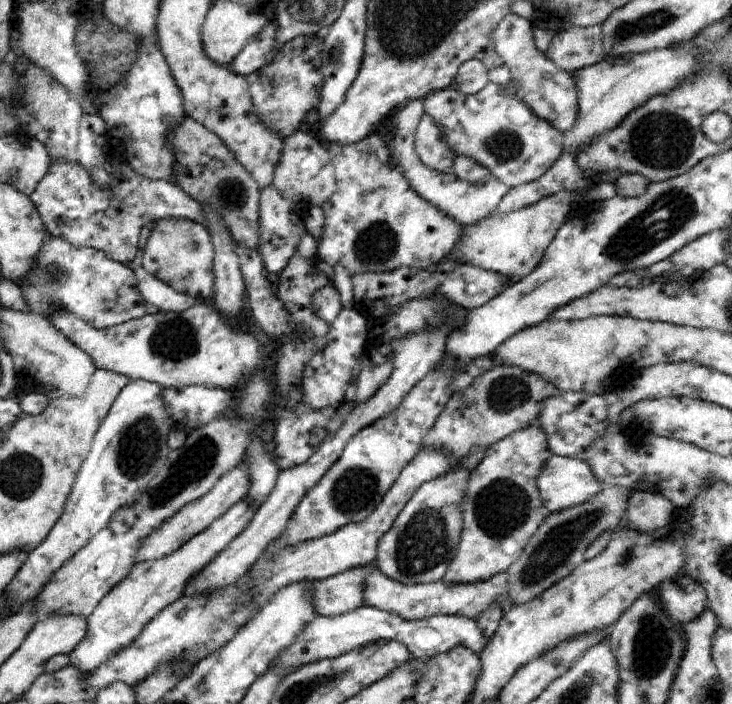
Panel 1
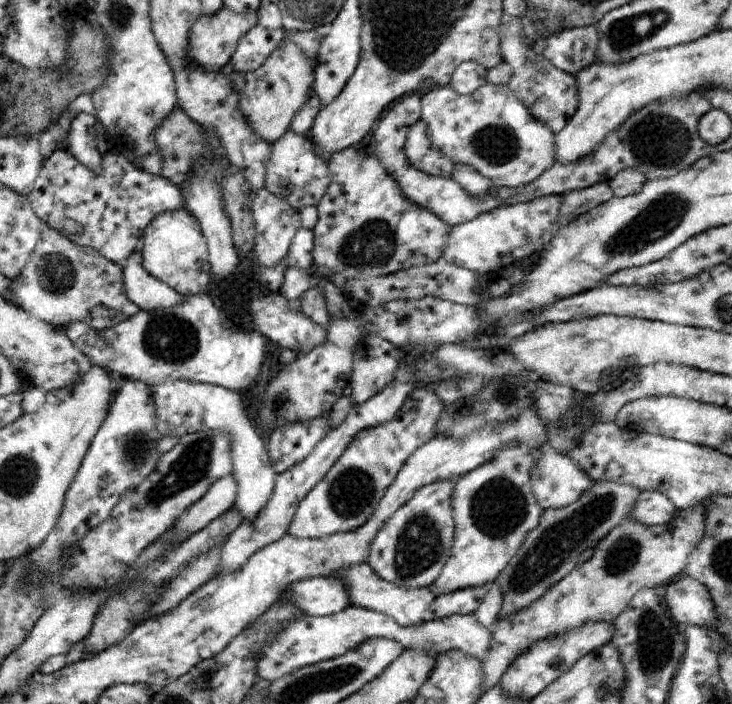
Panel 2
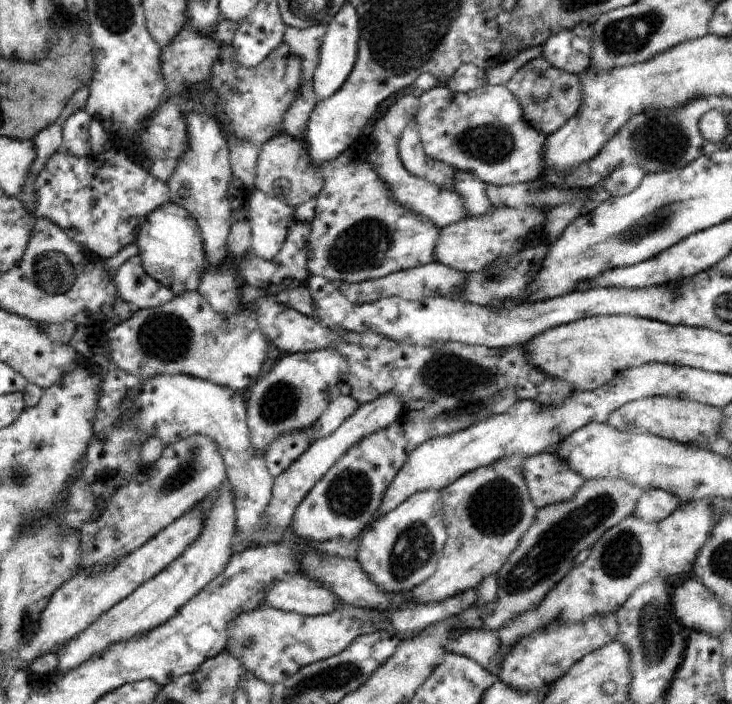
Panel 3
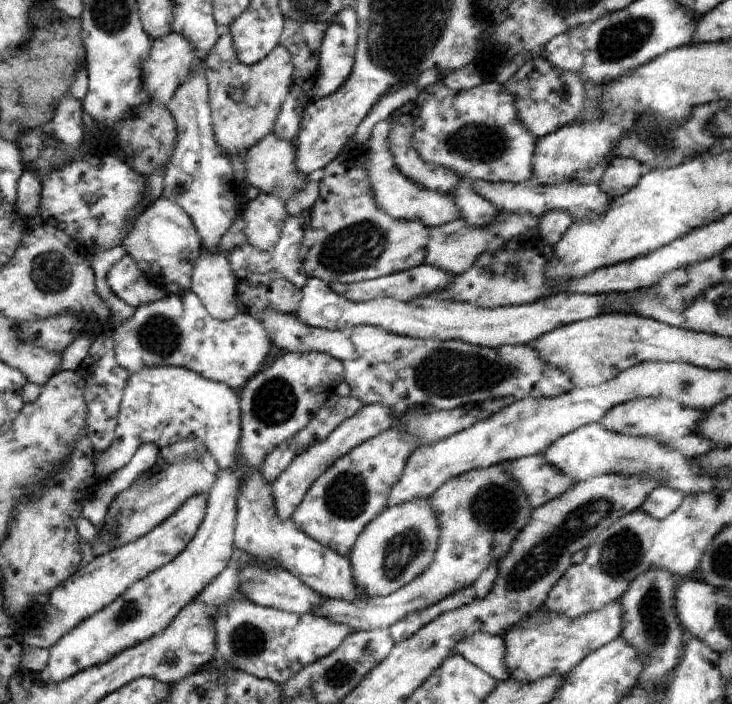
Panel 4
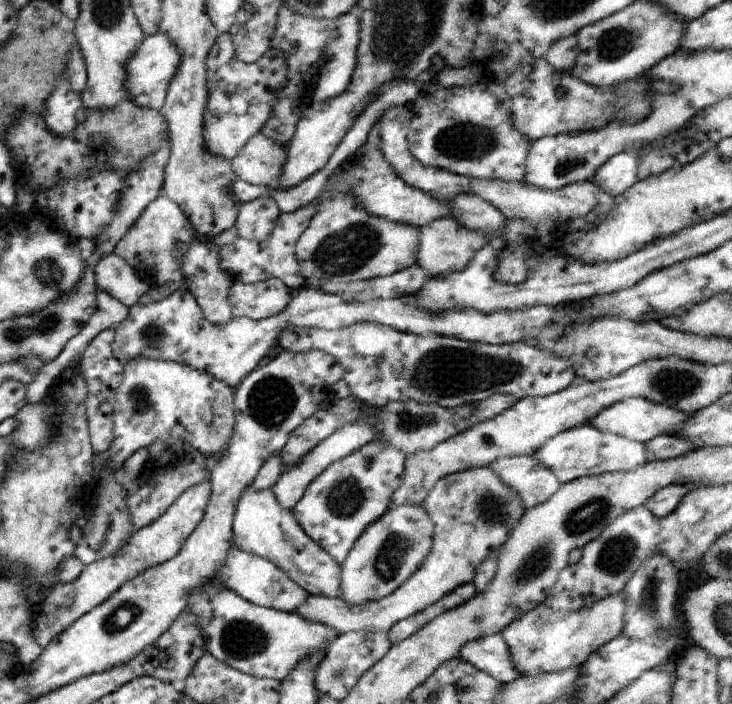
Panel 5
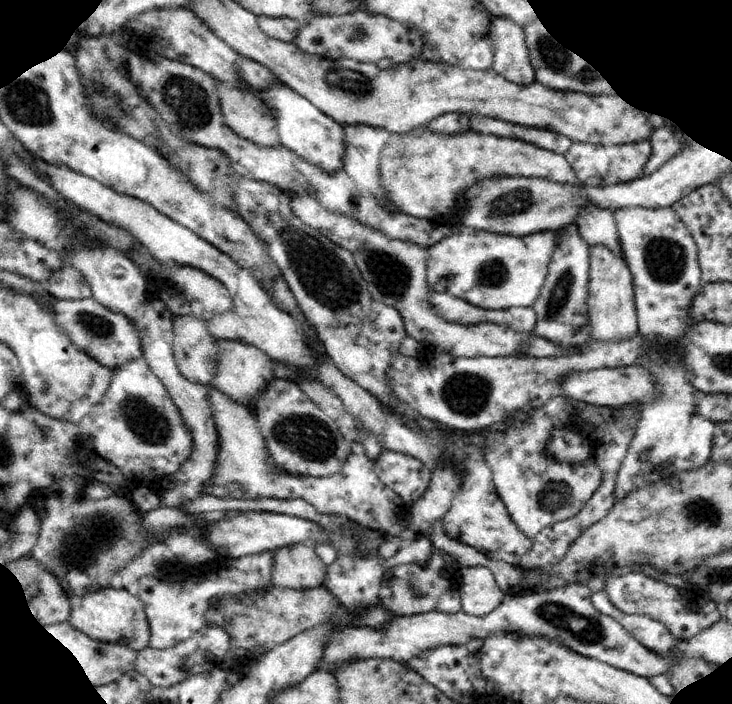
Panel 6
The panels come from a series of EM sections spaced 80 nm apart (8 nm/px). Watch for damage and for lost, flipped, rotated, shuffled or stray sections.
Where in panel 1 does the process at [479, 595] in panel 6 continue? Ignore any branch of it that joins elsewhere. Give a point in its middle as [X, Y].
[158, 294]

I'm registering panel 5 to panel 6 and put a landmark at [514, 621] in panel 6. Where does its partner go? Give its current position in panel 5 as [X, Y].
[66, 287]

